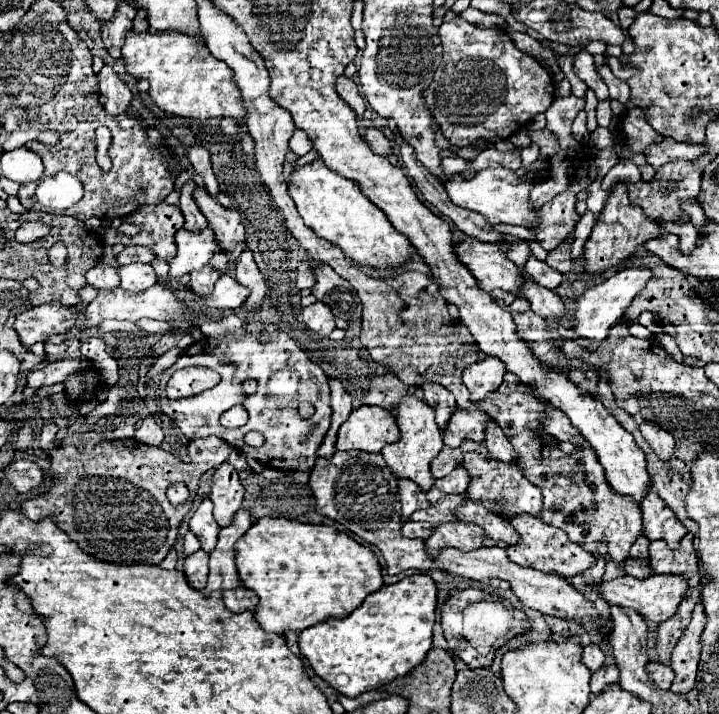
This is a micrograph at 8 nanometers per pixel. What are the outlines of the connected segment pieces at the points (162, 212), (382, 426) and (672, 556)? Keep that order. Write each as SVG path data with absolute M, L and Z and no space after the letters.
M146 205L128 216L128 221L142 227L142 231L133 237L118 233L114 228L105 232L104 241L113 246L121 243L124 246L144 246L156 253L156 259L170 261L176 255L174 233L184 225L184 215L176 205Z
M362 405L352 411L348 421L340 427L336 449L338 451L366 451L380 453L386 445L400 439L400 429L390 411Z
M688 533L676 549L670 549L666 541L650 543L650 567L654 573L678 573L688 577L692 587L700 585L700 567L698 557L692 547L694 535Z

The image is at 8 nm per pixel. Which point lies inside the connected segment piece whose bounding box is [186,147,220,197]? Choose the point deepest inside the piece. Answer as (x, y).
(199, 157)

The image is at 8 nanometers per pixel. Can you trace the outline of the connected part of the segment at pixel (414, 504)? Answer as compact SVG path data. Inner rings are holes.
M398 481L398 493L400 493L400 501L402 501L404 521L408 521L414 511L430 507L426 493L422 493L422 489L418 489L412 481Z

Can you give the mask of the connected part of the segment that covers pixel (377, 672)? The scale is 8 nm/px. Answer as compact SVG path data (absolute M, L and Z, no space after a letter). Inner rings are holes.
M424 573L410 575L394 585L384 585L382 589L370 593L364 599L364 603L358 609L354 609L348 617L328 619L324 623L304 629L298 635L298 647L300 653L308 659L310 667L324 681L328 681L338 693L346 697L356 697L364 691L390 683L396 677L406 675L410 669L420 665L420 661L432 647L432 627L436 619L434 611L436 611L436 583L432 581L432 577Z

